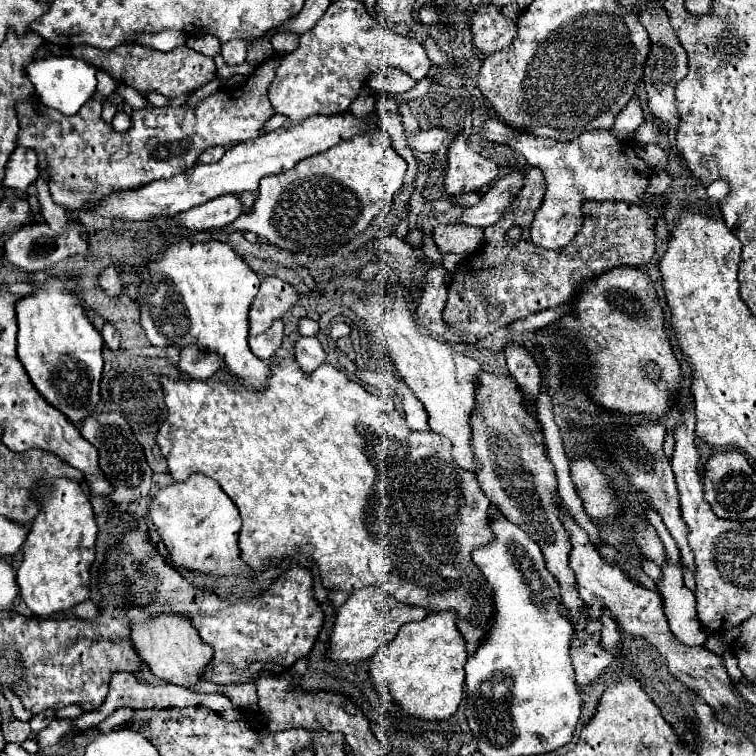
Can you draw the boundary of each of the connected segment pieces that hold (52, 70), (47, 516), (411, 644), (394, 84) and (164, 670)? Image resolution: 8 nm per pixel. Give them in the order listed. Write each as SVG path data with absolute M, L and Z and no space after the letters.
M51 56L43 60L33 60L27 66L27 74L35 84L37 98L45 106L59 110L65 116L77 114L77 110L95 94L95 88L97 88L97 78L95 78L97 70L89 62L83 62L71 56Z
M67 478L51 482L47 498L43 498L41 512L33 520L23 550L23 562L17 570L17 584L23 602L33 614L51 618L91 598L91 566L95 562L97 524L81 484Z
M441 610L441 612L431 612L427 618L421 622L409 622L401 626L397 632L395 640L385 644L375 656L371 664L371 678L377 686L377 690L385 696L383 700L399 704L399 708L405 714L419 716L423 720L447 720L453 716L453 712L459 708L463 700L463 690L465 690L465 662L467 662L467 650L465 650L465 640L461 638L461 632L455 626L457 614L453 610Z
M387 67L371 76L368 85L376 93L403 94L413 88L416 82L401 69Z
M133 604L127 610L127 618L131 622L131 642L135 644L137 654L143 658L143 662L149 664L155 676L173 682L177 686L197 682L197 676L209 664L213 650L199 638L197 630L193 628L193 622L185 614L177 612L149 614L147 606Z

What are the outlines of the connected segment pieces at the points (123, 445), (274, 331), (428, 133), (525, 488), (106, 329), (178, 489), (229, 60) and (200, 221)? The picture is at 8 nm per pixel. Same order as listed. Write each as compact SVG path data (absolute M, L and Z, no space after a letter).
M121 412L91 414L89 418L85 418L85 422L81 422L79 432L81 432L83 438L87 438L99 450L99 466L101 466L105 478L113 484L113 492L109 494L111 502L125 506L129 502L135 502L139 498L149 496L151 474L153 472L147 466L143 450L141 450L139 442L135 440L135 434L133 434L131 426L121 416Z
M277 320L267 332L249 338L249 348L257 358L269 360L275 356L277 348L281 346L281 338L283 338L283 320Z
M433 128L433 130L423 130L413 138L407 138L407 144L409 148L419 152L437 152L447 138L449 138L447 128Z
M485 370L477 374L475 404L477 406L471 414L471 426L473 454L477 454L477 460L481 462L481 470L475 474L479 486L489 502L497 506L505 518L509 518L513 524L519 524L519 528L539 544L549 572L559 582L561 600L569 612L567 618L573 626L577 626L577 630L585 630L589 618L581 614L581 598L577 594L575 574L569 568L569 550L573 546L569 546L569 532L561 522L561 510L565 508L559 502L557 476L545 450L545 438L541 422L537 420L537 410L527 408L527 398L513 376Z
M105 322L101 334L103 334L103 340L105 340L105 344L107 344L109 348L113 348L113 350L119 348L119 330L117 330L111 322Z
M195 472L185 482L173 482L161 488L149 504L147 518L153 522L175 564L213 576L249 572L237 548L237 534L241 528L239 510L213 478Z
M263 36L257 39L233 39L225 44L222 44L221 54L226 64L240 65L245 62L245 51L248 46L261 38L263 38Z
M227 194L225 198L213 198L213 202L205 202L205 206L197 206L193 210L181 212L175 216L177 226L205 230L205 228L225 228L237 216L241 216L243 204L239 194Z

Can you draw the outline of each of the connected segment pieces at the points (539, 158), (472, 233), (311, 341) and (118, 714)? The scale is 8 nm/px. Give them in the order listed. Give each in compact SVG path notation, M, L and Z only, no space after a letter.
M497 118L483 122L479 136L487 142L509 144L517 154L525 156L531 166L543 170L547 180L547 192L543 206L535 212L531 224L531 240L541 248L563 248L583 224L581 202L583 200L623 200L631 204L645 202L645 190L649 186L652 169L637 158L631 144L619 140L611 130L591 130L575 140L561 142L553 138L537 138L531 134L515 134L507 124Z
M461 224L437 226L433 240L441 252L471 252L483 244L483 230Z
M299 336L299 340L295 342L295 360L301 366L301 370L305 370L305 374L311 374L321 362L325 362L325 352L319 340L309 336Z
M127 707L118 708L101 724L97 724L97 730L102 733L110 732L113 728L124 724L132 716L134 711Z

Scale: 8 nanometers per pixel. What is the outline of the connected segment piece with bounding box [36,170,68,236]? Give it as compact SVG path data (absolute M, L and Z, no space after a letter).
M42 170L36 180L36 188L41 204L42 217L55 234L59 236L59 234L65 232L68 219L66 218L66 210L61 206L57 206L51 198L48 189L48 177L48 173Z

